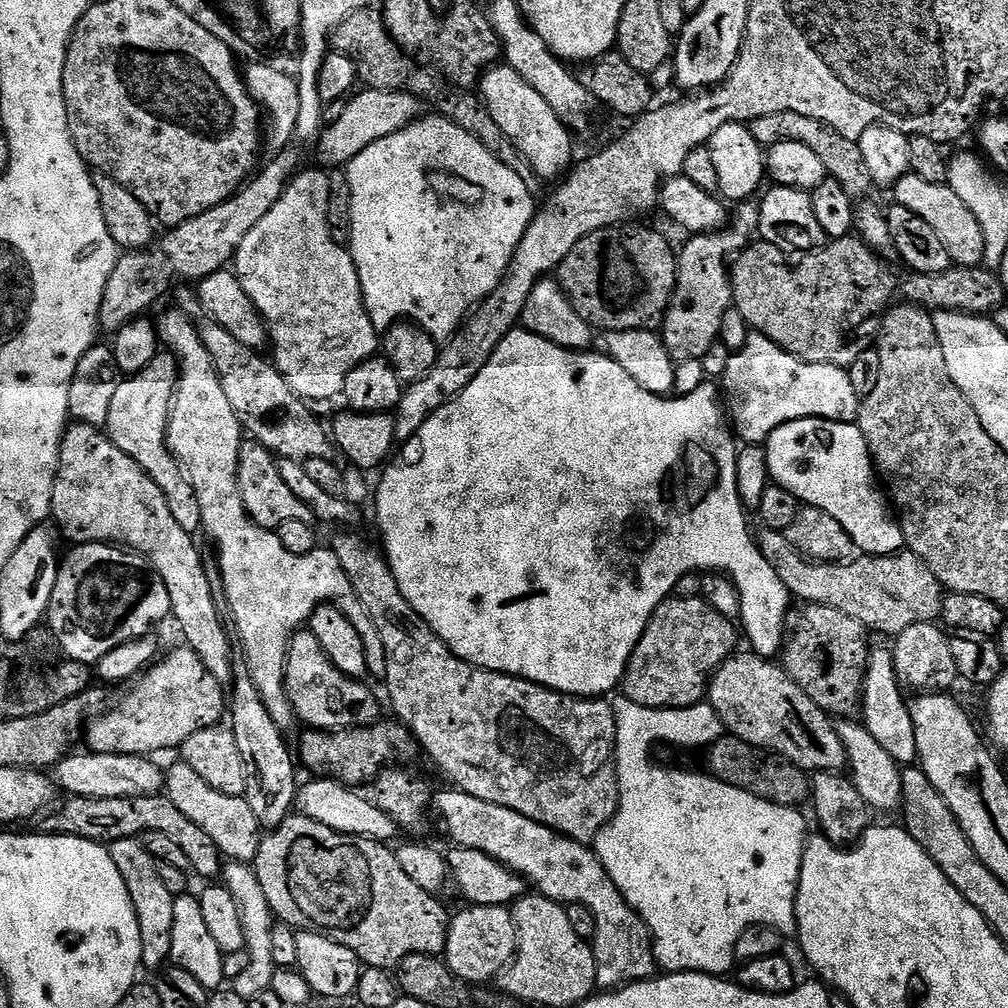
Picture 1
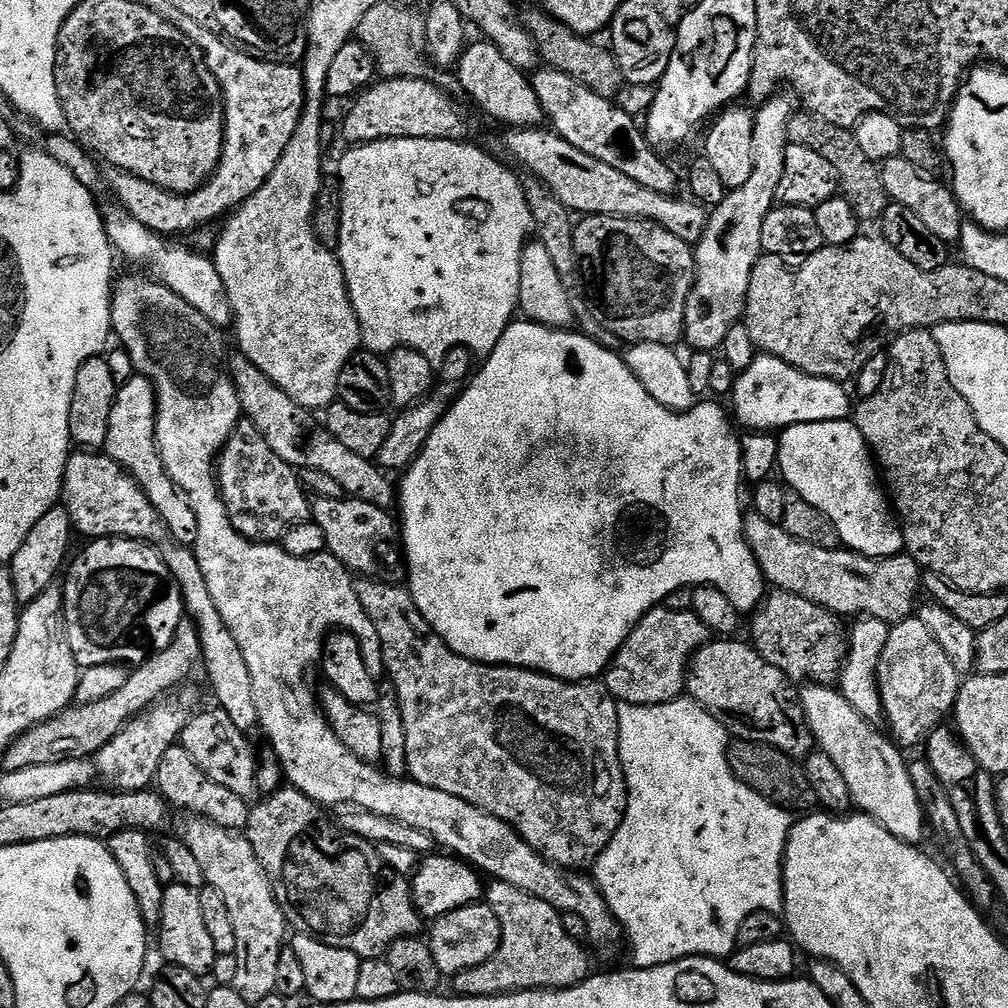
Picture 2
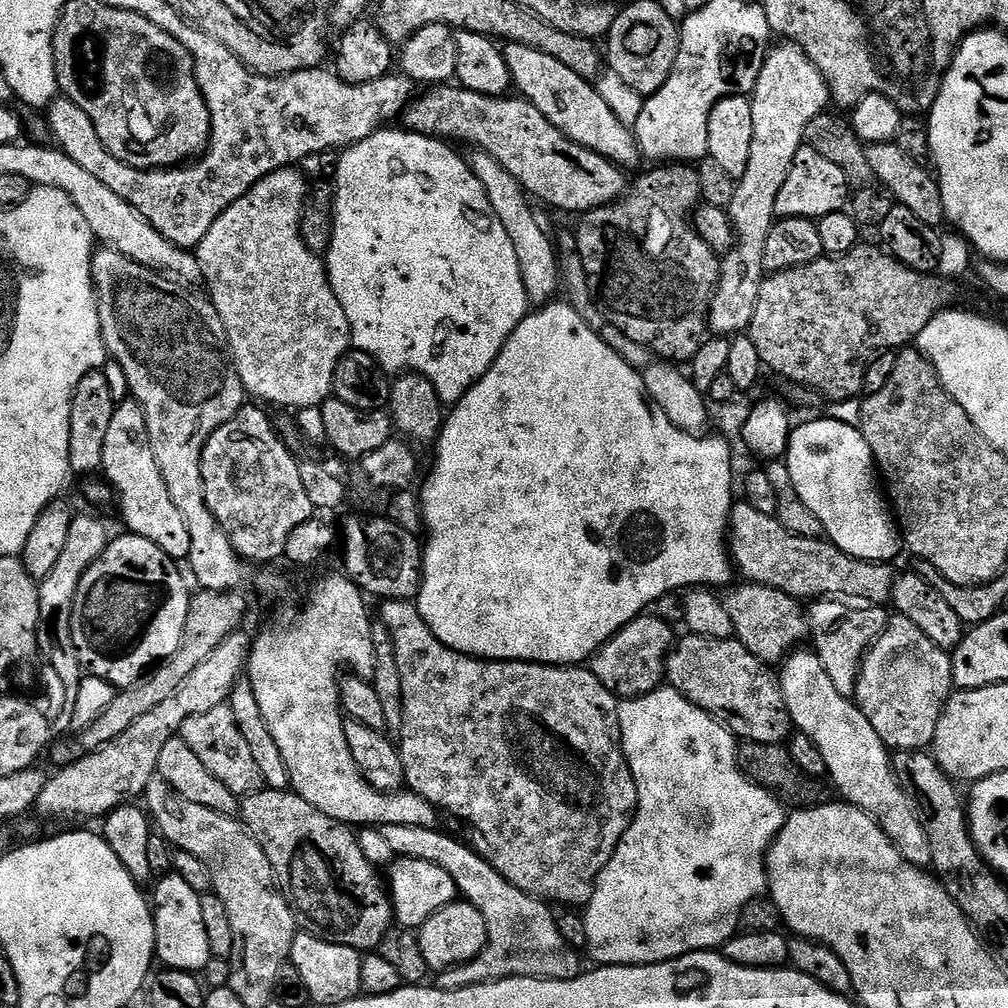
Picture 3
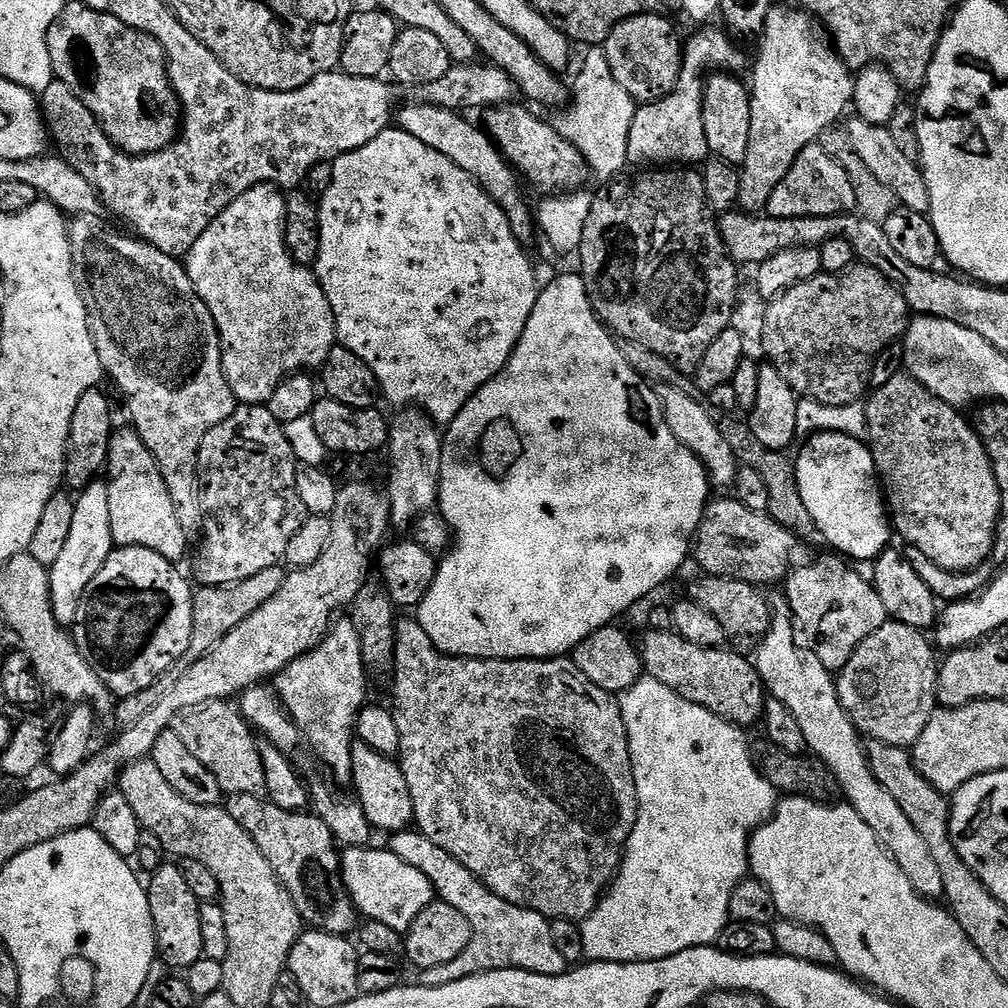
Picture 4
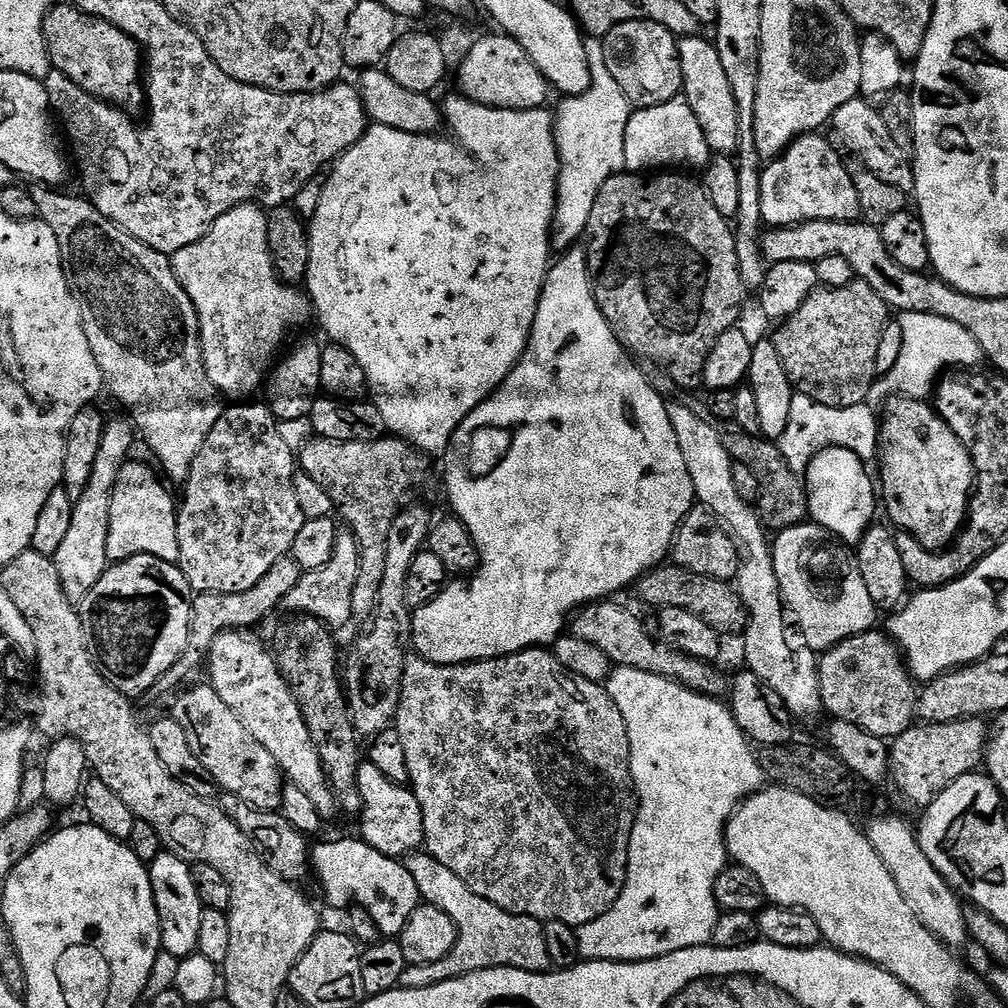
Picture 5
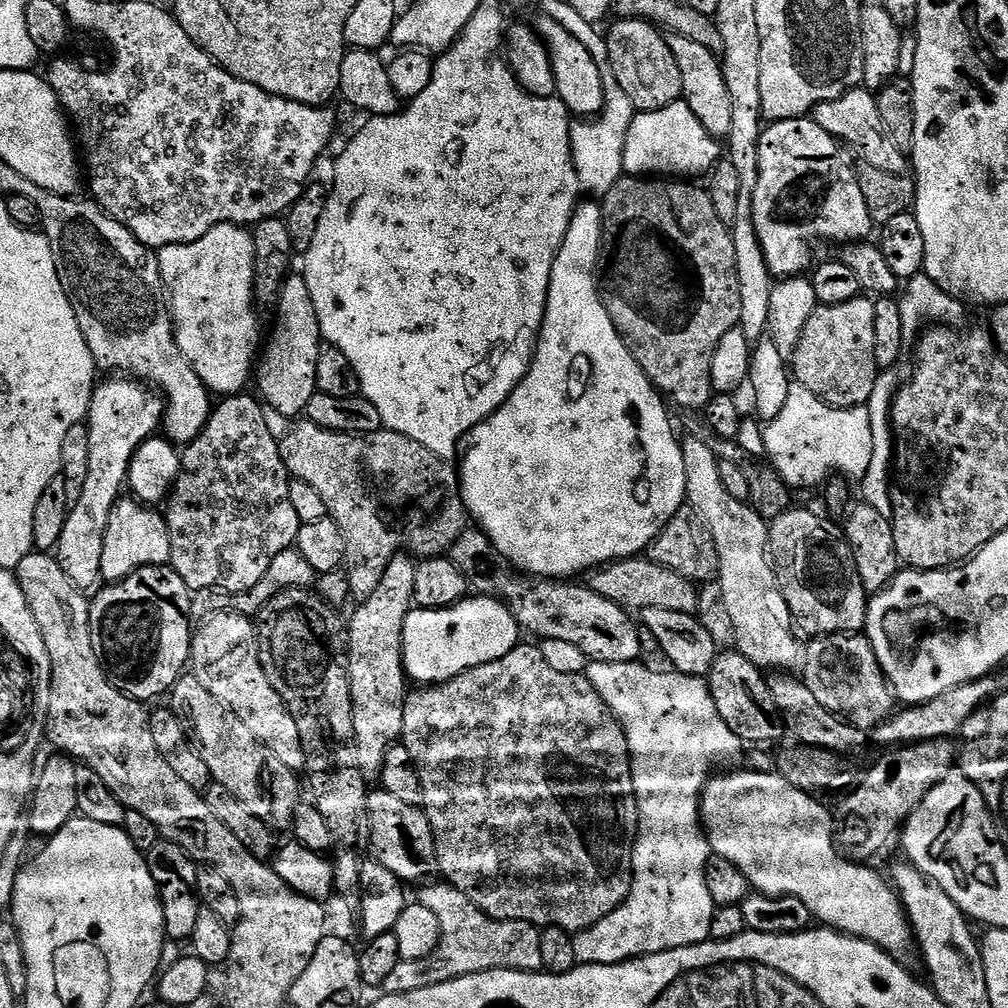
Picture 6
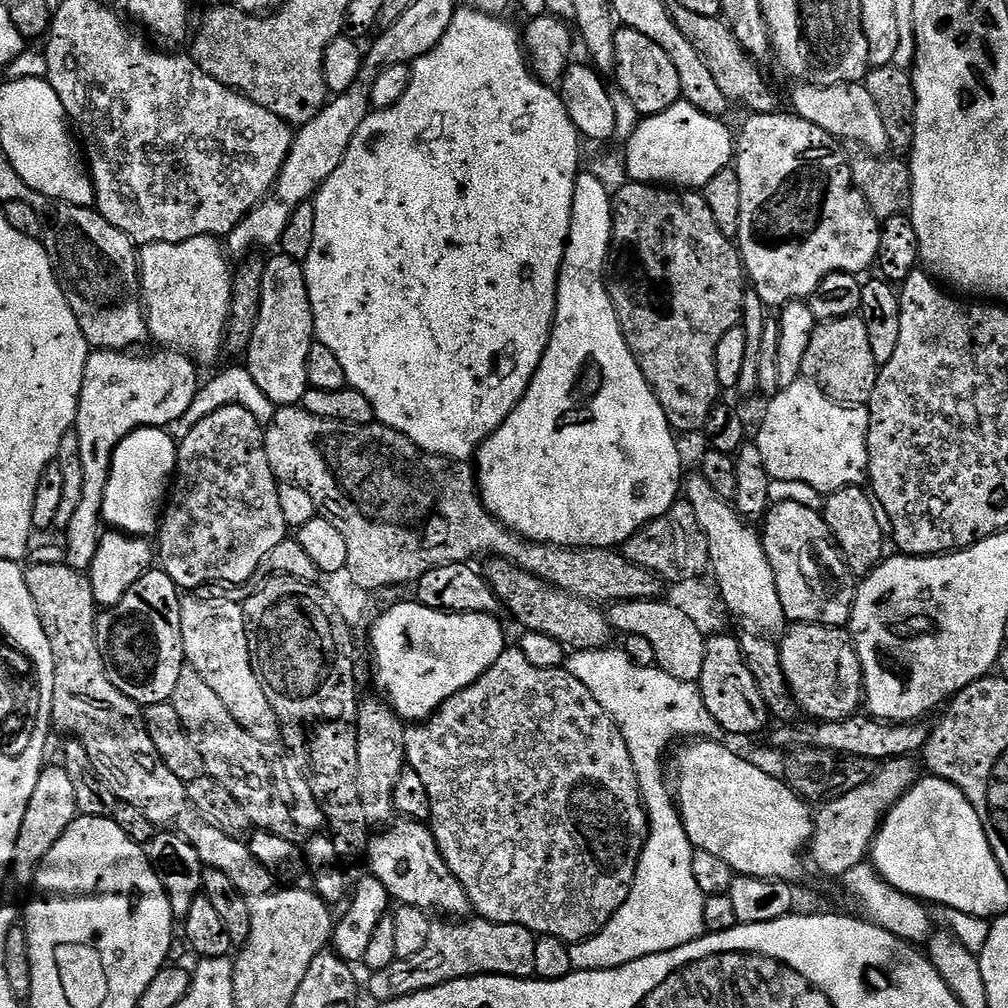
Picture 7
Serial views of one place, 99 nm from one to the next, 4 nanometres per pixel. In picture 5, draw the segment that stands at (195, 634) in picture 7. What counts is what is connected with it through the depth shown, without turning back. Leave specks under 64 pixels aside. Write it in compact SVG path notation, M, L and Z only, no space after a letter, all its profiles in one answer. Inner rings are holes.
M233 630L218 634L208 651L206 669L211 688L238 714L242 726L250 730L251 736L278 762L285 781L298 790L303 790L318 809L321 821L328 822L338 813L338 797L332 789L332 783L324 769L322 758L314 746L314 738L310 738L310 730L302 718L302 710L294 698L294 694L284 681L275 655L254 638L248 630Z

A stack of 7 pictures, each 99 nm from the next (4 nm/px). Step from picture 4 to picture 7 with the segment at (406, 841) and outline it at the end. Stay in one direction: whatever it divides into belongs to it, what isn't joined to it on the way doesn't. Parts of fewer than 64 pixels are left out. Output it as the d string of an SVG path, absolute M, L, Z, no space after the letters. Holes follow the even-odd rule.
M464 918L459 922L433 923L430 942L414 958L396 960L386 970L378 970L367 978L366 992L377 1002L413 996L416 992L442 986L446 982L465 980L471 976L509 976L527 980L536 976L534 946L536 933L513 924L495 924L479 918Z

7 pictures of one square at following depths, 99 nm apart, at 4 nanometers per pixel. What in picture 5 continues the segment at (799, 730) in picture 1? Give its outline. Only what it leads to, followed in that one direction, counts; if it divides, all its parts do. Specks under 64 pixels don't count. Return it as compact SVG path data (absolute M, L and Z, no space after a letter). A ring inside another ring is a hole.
M597 602L585 604L571 617L571 635L582 638L584 642L590 642L606 654L606 658L621 668L633 668L634 670L646 670L646 674L658 674L667 680L678 682L690 690L700 692L703 696L723 697L726 692L726 680L724 676L707 660L690 658L678 650L674 650L661 639L647 635L643 629L643 622L639 615L632 613L630 609L623 608L616 602Z

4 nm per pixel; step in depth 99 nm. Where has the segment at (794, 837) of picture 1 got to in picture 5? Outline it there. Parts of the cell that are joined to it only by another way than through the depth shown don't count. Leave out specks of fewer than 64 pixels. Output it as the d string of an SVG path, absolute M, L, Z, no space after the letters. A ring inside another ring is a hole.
M617 667L609 675L606 687L610 698L614 698L614 706L622 710L622 718L626 718L626 734L630 738L630 770L632 771L632 787L636 789L638 807L634 830L630 834L630 850L628 851L628 877L622 894L602 914L602 918L594 918L594 922L586 922L581 928L576 929L578 934L578 950L585 961L589 960L614 960L621 964L635 964L638 960L653 960L666 954L674 954L678 950L687 948L703 948L711 945L712 935L718 909L714 898L714 882L718 874L722 874L730 863L728 847L724 841L724 827L729 818L735 814L737 808L755 792L765 787L766 777L760 765L757 753L738 722L732 716L731 707L721 702L714 696L703 696L700 692L690 690L673 680L662 678L658 674L646 674L646 670Z

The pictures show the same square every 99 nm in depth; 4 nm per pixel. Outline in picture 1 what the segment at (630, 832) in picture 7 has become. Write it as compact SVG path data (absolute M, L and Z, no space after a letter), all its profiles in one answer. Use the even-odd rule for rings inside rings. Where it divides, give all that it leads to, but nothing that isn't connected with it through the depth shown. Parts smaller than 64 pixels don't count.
M348 530L345 536L336 536L330 541L330 547L338 562L342 562L342 570L346 570L346 578L350 578L350 586L354 586L354 594L358 594L358 602L366 606L366 614L370 614L370 622L378 626L378 635L382 638L382 646L386 646L386 674L383 683L388 683L388 696L392 699L392 708L395 719L407 726L413 736L419 742L423 755L429 756L436 763L436 768L449 780L453 789L470 794L474 798L482 798L482 802L494 802L494 806L506 806L506 810L518 810L518 814L526 814L534 822L538 822L547 828L553 828L561 836L569 836L579 844L591 845L596 835L607 826L614 818L620 801L618 790L618 774L616 773L616 719L611 703L604 698L585 698L583 696L567 696L556 692L553 688L547 688L541 684L535 684L524 680L520 676L507 676L501 672L482 670L462 658L458 658L424 624L424 619L415 612L402 598L402 590L398 590L398 582L392 577L392 571L387 559L382 555L379 547L371 548L360 536L355 536L355 531Z

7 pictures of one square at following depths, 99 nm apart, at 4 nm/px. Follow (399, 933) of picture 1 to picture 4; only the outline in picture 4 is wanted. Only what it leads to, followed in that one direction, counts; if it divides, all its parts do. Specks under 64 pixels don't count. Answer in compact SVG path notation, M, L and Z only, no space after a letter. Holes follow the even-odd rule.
M234 794L228 796L226 807L230 818L254 838L258 850L270 862L274 874L290 894L294 906L300 911L300 919L309 929L329 932L335 936L348 936L358 927L358 911L352 895L344 888L340 874L341 849L330 826L311 811L291 812L274 806L263 795Z

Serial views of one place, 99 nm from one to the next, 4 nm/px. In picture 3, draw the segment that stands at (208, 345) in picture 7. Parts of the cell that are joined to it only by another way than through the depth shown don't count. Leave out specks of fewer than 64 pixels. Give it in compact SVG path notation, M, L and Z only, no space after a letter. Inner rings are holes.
M295 167L279 168L262 178L247 192L238 202L234 202L224 211L210 226L206 238L195 248L195 254L200 263L200 269L204 275L202 281L206 289L206 295L212 301L214 310L218 310L218 318L222 318L222 326L226 330L228 339L228 351L232 353L232 364L236 367L238 378L242 382L245 393L249 397L257 396L265 405L277 404L280 408L318 408L325 400L332 396L332 383L334 382L334 370L338 370L338 362L352 348L352 335L350 334L350 322L346 322L346 313L342 311L342 302L334 294L334 290L328 281L328 269L325 261L317 253L310 251L306 242L300 237L300 215L304 205L304 195L308 193L308 184L304 176Z

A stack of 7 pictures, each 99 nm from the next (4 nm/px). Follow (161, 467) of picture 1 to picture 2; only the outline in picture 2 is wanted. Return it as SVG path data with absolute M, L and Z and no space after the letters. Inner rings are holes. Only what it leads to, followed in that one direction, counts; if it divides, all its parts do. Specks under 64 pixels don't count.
M133 374L117 387L114 410L110 410L110 431L106 434L103 451L129 472L138 486L142 486L154 510L158 510L169 537L178 544L195 545L198 538L198 518L194 518L194 510L180 487L172 481L170 474L166 474L166 466L162 466L162 458L156 445L156 392L146 377Z

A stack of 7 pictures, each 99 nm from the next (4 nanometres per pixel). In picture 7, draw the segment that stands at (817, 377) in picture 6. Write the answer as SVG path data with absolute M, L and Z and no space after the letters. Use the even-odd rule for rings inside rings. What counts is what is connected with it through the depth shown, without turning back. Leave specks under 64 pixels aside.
M859 315L817 323L806 358L802 358L802 376L817 384L825 397L836 404L867 405L870 394L874 394L877 371L874 353L870 351L866 322Z

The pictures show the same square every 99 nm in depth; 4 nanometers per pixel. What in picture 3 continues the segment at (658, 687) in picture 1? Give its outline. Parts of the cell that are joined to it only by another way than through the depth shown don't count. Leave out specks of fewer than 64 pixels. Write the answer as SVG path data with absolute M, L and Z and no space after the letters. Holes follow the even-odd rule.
M653 614L638 616L622 630L618 630L614 638L607 640L592 655L590 670L598 678L598 682L602 682L602 686L606 686L606 690L613 692L620 700L633 700L644 696L661 687L665 679L668 653L674 643L672 632L673 625Z

